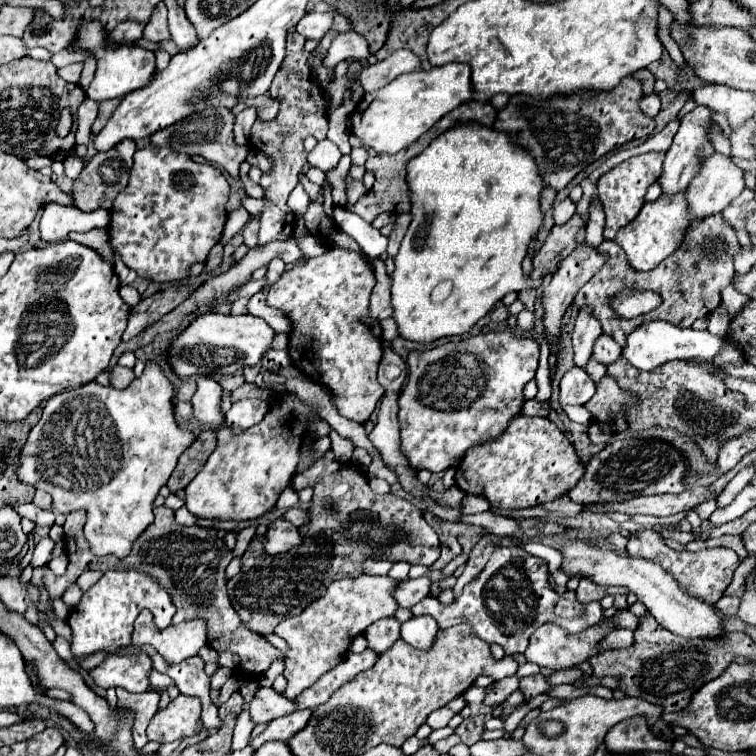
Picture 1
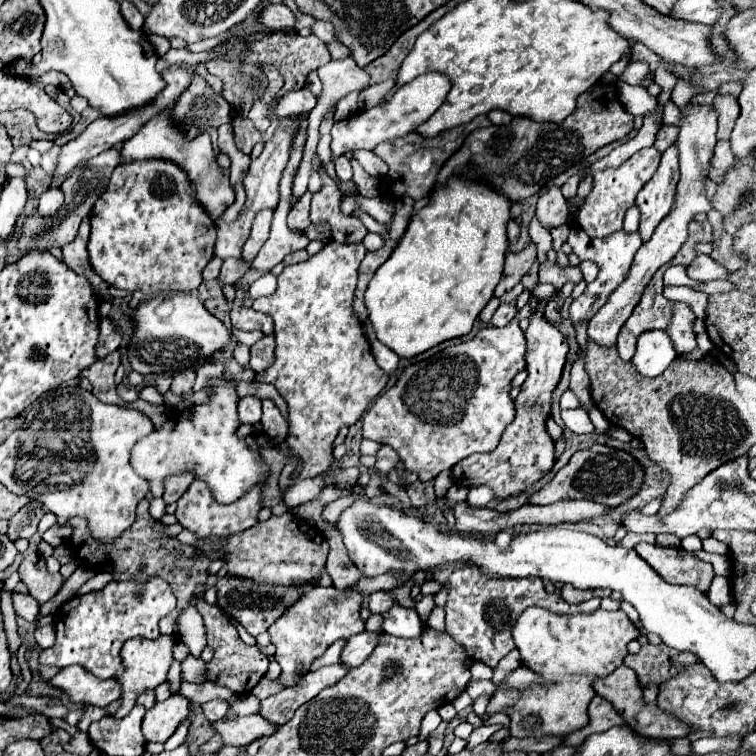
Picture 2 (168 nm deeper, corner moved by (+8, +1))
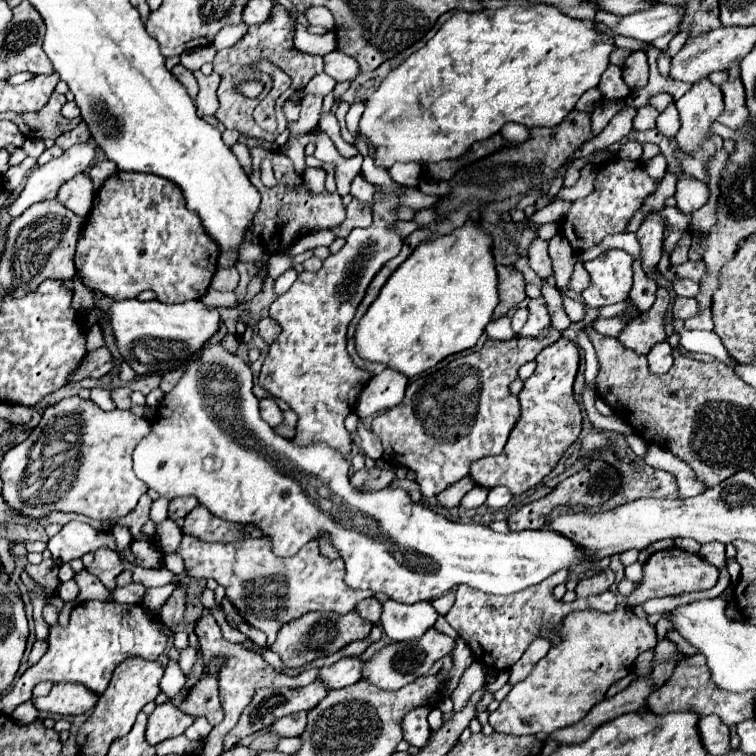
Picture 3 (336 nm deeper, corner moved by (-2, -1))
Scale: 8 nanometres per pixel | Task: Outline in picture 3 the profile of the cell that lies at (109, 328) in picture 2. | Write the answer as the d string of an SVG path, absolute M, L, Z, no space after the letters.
M100 346L84 358L84 364L76 370L76 376L72 376L72 382L78 382L88 376L102 376L102 374L110 372L114 368L114 364L116 362L114 362L110 350L106 346Z

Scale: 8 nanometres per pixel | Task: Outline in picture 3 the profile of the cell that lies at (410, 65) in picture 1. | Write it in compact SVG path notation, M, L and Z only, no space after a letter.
M338 50L324 56L324 72L336 82L352 82L360 74L360 64Z

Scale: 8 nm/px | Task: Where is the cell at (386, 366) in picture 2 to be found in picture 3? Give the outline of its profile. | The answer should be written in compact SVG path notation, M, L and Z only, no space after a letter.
M386 368L382 374L374 376L370 380L370 384L366 386L366 390L360 392L358 402L356 402L356 414L360 418L372 416L380 410L386 410L390 406L400 404L400 400L404 398L404 390L408 384L406 376L400 376L400 372Z

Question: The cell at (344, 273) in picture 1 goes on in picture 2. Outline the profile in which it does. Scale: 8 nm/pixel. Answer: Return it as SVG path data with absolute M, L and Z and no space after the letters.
M328 242L318 254L310 256L306 262L286 266L278 276L278 288L272 296L262 296L252 302L254 310L260 310L274 320L274 336L276 336L276 352L270 368L258 372L254 376L256 382L272 384L278 394L288 404L288 436L286 446L288 452L302 458L304 470L300 478L318 476L330 468L334 462L332 448L334 438L338 436L342 426L352 426L362 418L372 400L380 394L380 390L388 382L388 374L382 372L372 356L370 344L360 328L358 318L352 312L352 298L358 278L358 266L366 256L364 244L338 244Z

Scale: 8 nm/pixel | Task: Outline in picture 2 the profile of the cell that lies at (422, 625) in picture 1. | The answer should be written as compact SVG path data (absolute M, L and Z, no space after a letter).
M396 602L382 614L382 630L398 638L418 638L422 634L422 622L416 608L406 608Z

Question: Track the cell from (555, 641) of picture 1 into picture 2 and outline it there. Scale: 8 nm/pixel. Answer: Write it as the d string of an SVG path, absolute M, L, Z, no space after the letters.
M528 608L520 614L516 624L512 626L512 638L522 654L522 662L532 672L540 674L540 680L530 684L524 690L500 690L490 698L490 704L486 708L486 714L492 716L496 712L506 712L510 716L510 734L534 734L540 736L566 736L574 730L580 730L588 724L588 704L596 696L592 684L598 678L600 670L616 670L624 656L628 654L626 646L628 642L636 640L640 632L634 628L634 624L628 620L628 616L622 610L606 612L596 610L590 614L554 614L544 608Z

